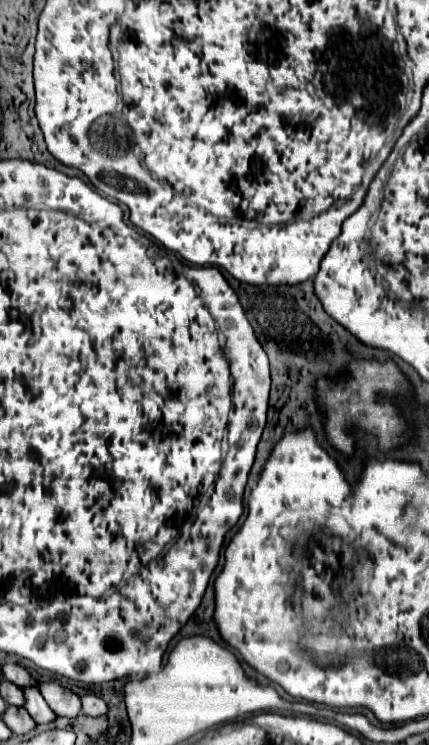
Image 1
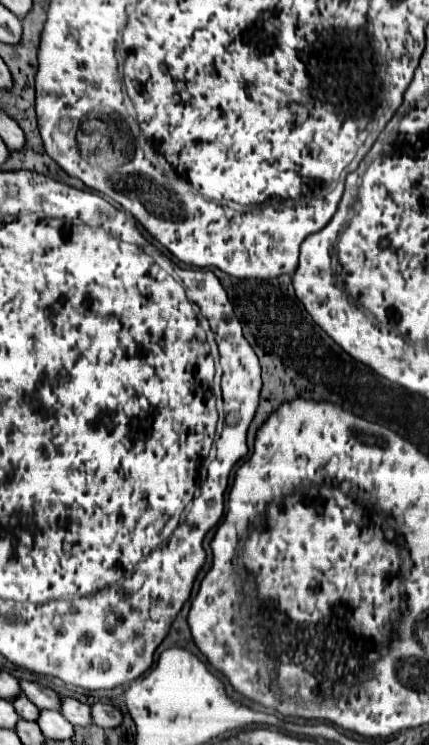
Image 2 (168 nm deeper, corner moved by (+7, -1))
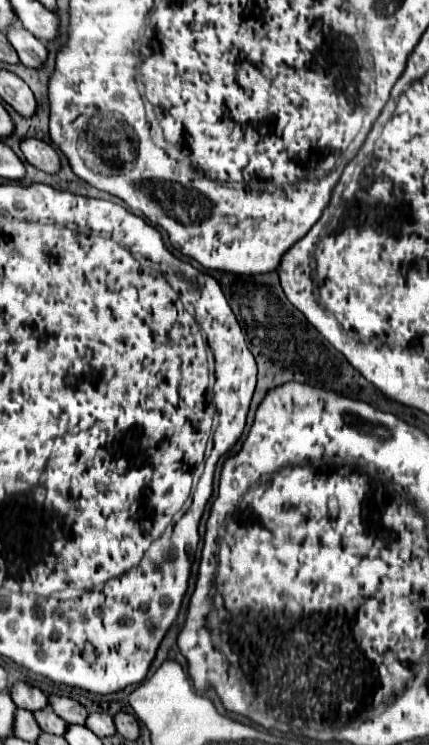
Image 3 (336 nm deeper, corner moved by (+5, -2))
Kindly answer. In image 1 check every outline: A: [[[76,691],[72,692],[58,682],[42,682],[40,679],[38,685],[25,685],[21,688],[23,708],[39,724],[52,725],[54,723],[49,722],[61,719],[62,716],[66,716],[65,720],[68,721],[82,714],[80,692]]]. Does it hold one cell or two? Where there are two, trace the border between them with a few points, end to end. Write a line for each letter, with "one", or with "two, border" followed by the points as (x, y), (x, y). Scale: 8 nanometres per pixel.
A: two, border (38, 685), (38, 691), (43, 700), (58, 718)

